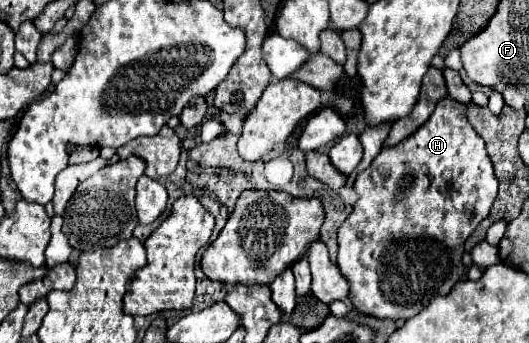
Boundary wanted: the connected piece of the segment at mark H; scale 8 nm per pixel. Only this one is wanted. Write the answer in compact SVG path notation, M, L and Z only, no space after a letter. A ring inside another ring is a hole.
M445 97L409 139L401 141L397 147L383 147L373 163L357 175L353 189L359 201L339 229L337 257L337 267L349 283L351 307L377 319L405 321L425 309L431 299L447 295L465 275L465 265L459 263L465 253L463 245L489 215L497 197L497 179L485 141L467 119L467 105Z

